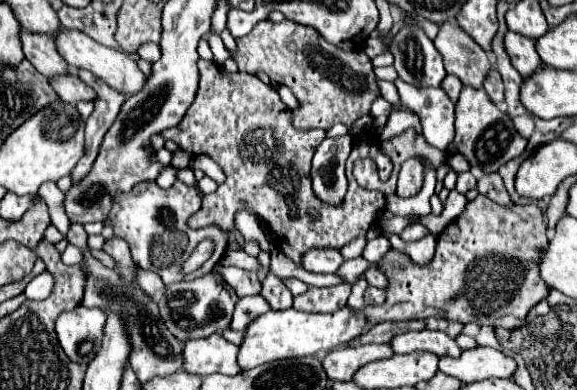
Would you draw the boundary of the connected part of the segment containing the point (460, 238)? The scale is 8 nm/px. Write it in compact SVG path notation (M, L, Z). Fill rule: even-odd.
M479 194L475 200L467 202L459 218L447 224L447 228L437 236L437 250L429 264L419 266L405 258L399 250L389 250L377 262L377 268L387 276L389 286L385 290L369 286L365 290L365 304L381 306L367 306L363 312L371 324L383 320L425 320L429 316L437 316L461 324L477 322L479 326L515 330L525 324L527 312L549 294L549 286L545 286L537 270L541 252L549 246L545 230L543 212L535 204L499 206ZM487 256L493 256L495 262L485 266L485 284L469 284L467 298L465 284L471 276L471 268Z

